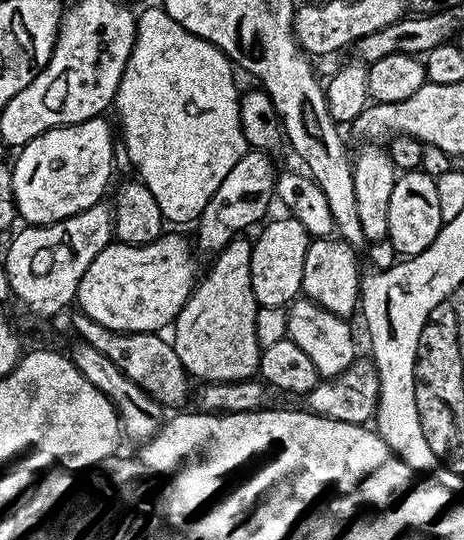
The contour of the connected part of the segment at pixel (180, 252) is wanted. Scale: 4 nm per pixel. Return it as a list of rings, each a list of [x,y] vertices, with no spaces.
[[[164,233],[154,243],[136,245],[112,241],[85,269],[85,277],[79,282],[77,307],[82,314],[87,315],[97,325],[105,325],[114,331],[153,331],[162,332],[163,326],[174,324],[175,318],[187,303],[187,298],[195,290],[197,274],[195,275],[195,259],[191,256],[193,247],[179,235]]]

